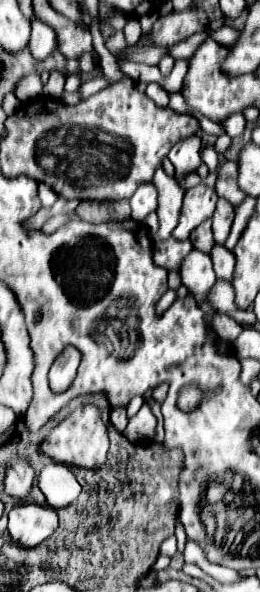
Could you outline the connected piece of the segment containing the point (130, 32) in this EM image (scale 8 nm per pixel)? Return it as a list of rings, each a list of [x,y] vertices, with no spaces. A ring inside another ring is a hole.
[[[129,18],[123,30],[125,40],[129,45],[138,45],[138,37],[141,34],[141,25],[137,18]]]

